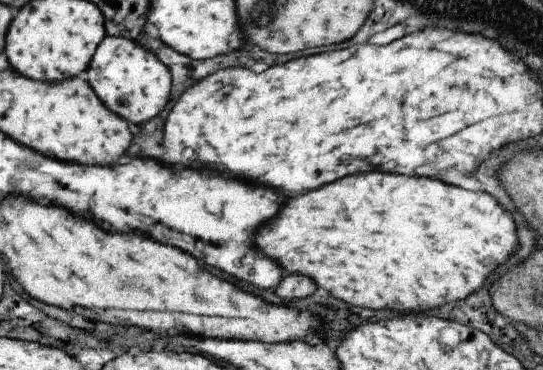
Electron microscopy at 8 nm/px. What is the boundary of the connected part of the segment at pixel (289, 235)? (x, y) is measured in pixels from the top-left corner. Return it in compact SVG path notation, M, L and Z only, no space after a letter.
M383 172L345 176L331 184L309 190L301 196L289 198L287 206L283 204L271 220L267 220L265 224L261 224L257 228L257 232L253 236L253 246L263 256L275 260L285 272L307 276L309 280L315 282L317 288L327 290L333 298L339 298L351 306L361 306L361 308L371 308L371 310L385 308L385 310L393 310L393 312L417 312L417 310L427 310L427 308L445 304L445 302L441 302L441 298L451 298L451 300L465 298L467 294L471 294L473 290L483 286L488 274L504 264L515 252L515 248L519 248L517 234L515 234L515 222L513 222L511 214L507 210L503 210L503 206L499 206L499 202L493 196L487 196L487 192L481 190L467 192L467 190L447 186L447 183L443 184L443 182L431 180L431 178L407 178L407 176L393 176L393 174L383 174Z

